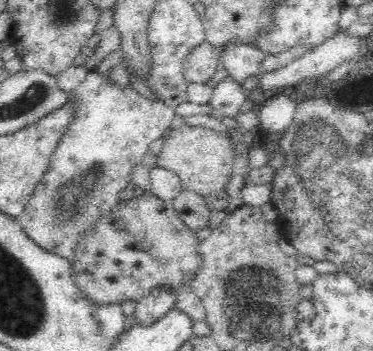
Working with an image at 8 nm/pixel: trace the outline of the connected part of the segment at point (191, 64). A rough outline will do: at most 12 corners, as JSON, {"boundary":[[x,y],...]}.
{"boundary":[[204,40],[188,52],[183,75],[207,84],[220,68],[219,54]]}

